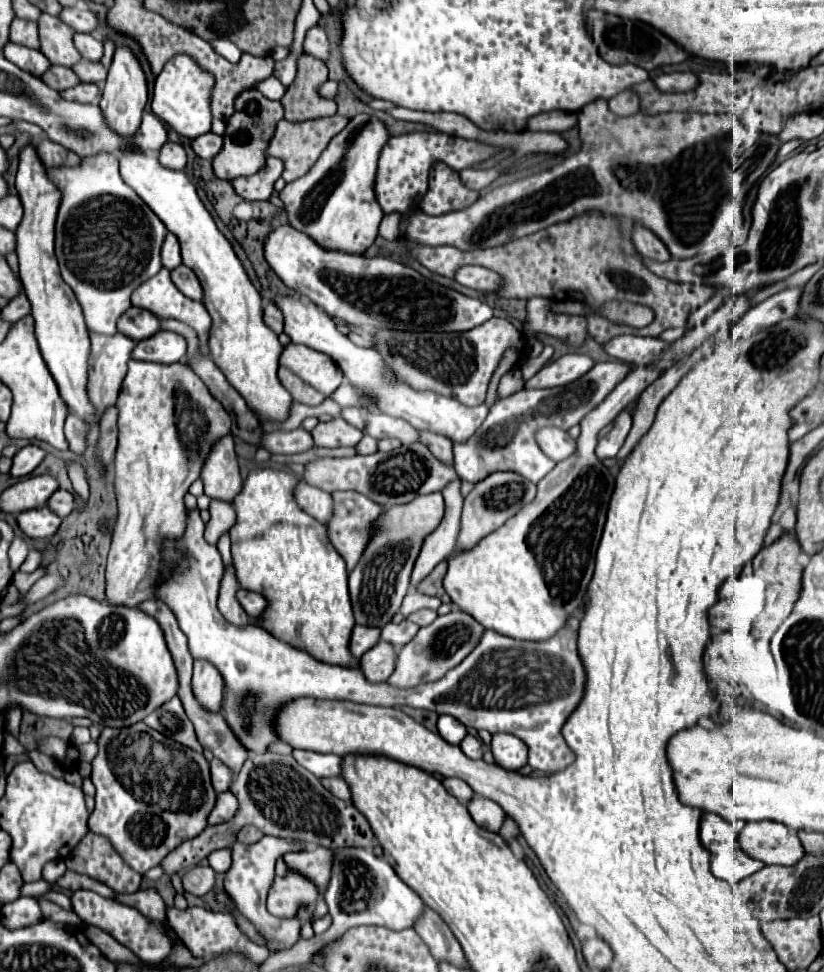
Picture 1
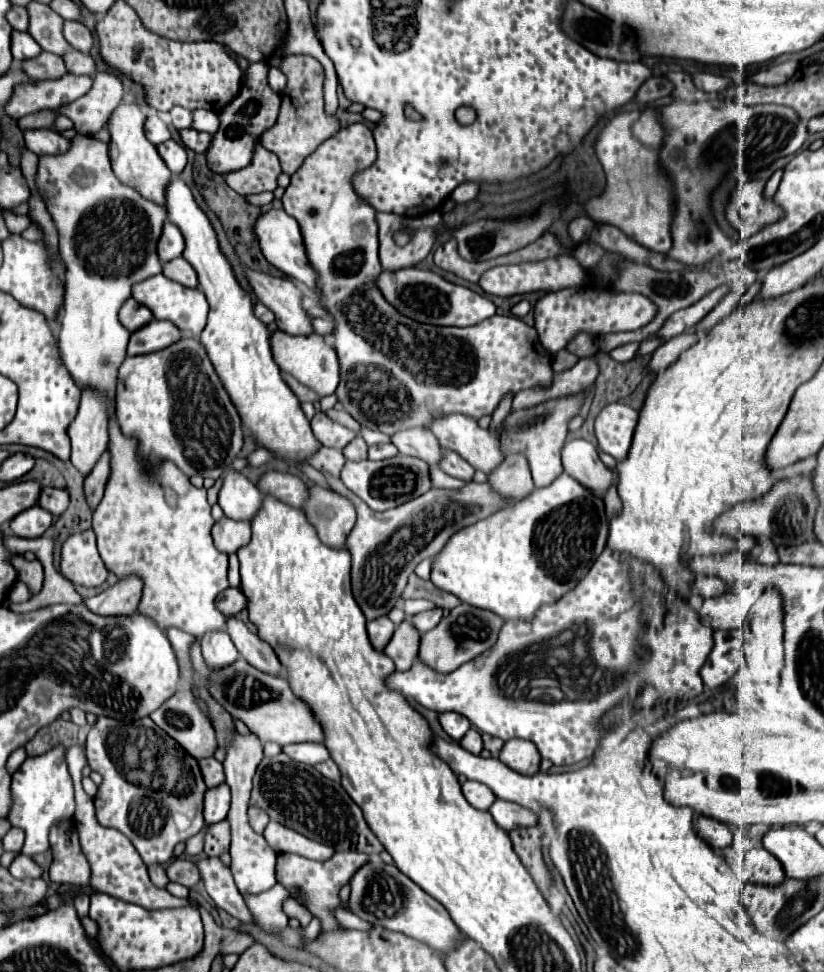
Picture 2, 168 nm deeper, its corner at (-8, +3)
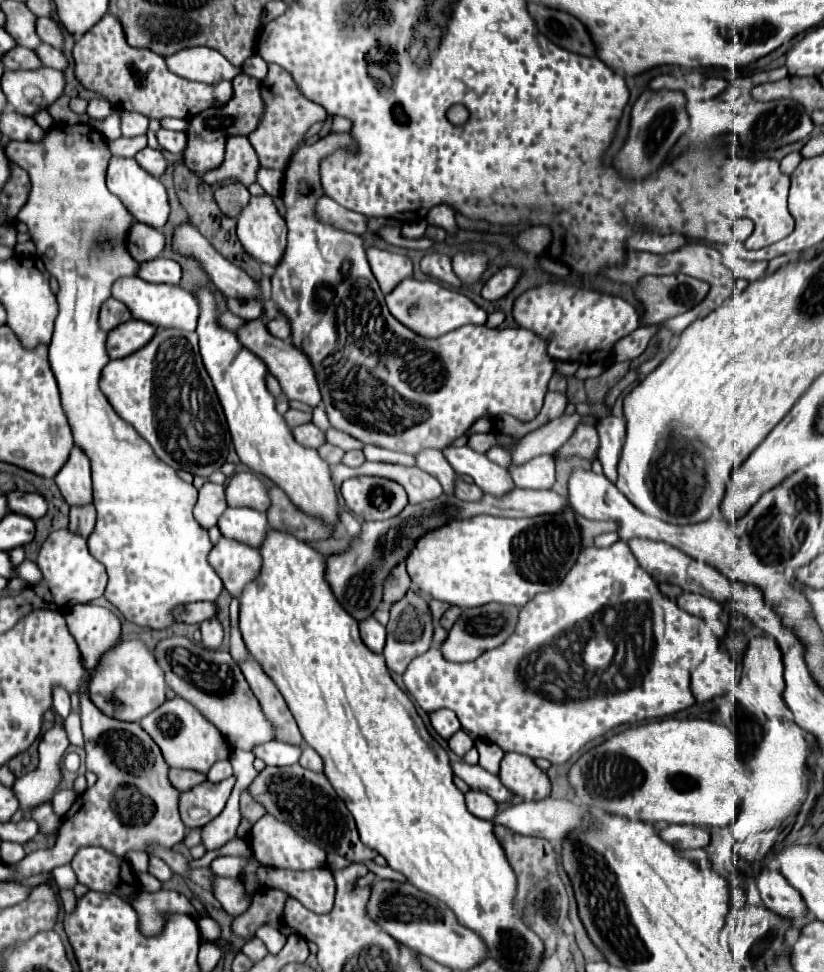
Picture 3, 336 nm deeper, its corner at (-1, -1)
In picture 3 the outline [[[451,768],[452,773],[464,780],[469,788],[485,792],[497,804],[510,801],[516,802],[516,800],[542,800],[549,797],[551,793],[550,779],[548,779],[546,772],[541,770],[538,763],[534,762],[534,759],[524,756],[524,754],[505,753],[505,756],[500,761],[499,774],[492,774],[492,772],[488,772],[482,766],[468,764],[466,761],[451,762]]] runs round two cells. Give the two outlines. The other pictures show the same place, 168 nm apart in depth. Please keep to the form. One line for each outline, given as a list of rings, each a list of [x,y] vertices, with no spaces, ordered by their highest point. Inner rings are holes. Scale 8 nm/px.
[[[505,753],[497,776],[510,792],[515,793],[516,800],[542,800],[551,793],[546,772],[541,770],[534,759],[524,754]]]
[[[466,761],[451,762],[452,773],[464,782],[472,790],[481,790],[491,796],[497,804],[515,801],[515,793],[510,792],[500,781],[497,774],[488,772],[478,764],[468,764]]]

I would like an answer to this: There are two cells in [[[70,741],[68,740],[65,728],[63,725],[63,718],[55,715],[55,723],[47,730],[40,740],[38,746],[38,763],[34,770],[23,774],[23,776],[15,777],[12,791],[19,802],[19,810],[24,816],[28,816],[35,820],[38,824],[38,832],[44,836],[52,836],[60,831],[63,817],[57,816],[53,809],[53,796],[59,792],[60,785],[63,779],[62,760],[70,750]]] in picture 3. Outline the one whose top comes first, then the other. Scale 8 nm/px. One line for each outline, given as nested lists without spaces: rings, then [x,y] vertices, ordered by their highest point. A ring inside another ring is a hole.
[[[55,715],[55,723],[41,736],[36,768],[27,774],[23,774],[23,776],[15,777],[15,782],[11,787],[16,799],[18,799],[19,810],[22,811],[24,816],[31,815],[32,810],[38,806],[42,806],[42,804],[53,803],[53,796],[56,792],[59,792],[63,779],[61,763],[71,746],[65,732],[63,718]]]
[[[53,803],[42,804],[42,806],[34,808],[28,817],[38,824],[38,832],[47,837],[57,834],[63,822],[63,817],[57,816],[54,812]]]

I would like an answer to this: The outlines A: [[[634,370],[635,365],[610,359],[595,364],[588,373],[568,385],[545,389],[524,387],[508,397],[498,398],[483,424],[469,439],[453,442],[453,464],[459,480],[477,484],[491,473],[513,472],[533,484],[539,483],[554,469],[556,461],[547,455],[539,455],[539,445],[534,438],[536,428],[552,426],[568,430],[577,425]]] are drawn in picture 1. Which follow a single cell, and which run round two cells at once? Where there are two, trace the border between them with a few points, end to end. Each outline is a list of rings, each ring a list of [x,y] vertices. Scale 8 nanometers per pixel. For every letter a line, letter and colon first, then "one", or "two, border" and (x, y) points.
A: one

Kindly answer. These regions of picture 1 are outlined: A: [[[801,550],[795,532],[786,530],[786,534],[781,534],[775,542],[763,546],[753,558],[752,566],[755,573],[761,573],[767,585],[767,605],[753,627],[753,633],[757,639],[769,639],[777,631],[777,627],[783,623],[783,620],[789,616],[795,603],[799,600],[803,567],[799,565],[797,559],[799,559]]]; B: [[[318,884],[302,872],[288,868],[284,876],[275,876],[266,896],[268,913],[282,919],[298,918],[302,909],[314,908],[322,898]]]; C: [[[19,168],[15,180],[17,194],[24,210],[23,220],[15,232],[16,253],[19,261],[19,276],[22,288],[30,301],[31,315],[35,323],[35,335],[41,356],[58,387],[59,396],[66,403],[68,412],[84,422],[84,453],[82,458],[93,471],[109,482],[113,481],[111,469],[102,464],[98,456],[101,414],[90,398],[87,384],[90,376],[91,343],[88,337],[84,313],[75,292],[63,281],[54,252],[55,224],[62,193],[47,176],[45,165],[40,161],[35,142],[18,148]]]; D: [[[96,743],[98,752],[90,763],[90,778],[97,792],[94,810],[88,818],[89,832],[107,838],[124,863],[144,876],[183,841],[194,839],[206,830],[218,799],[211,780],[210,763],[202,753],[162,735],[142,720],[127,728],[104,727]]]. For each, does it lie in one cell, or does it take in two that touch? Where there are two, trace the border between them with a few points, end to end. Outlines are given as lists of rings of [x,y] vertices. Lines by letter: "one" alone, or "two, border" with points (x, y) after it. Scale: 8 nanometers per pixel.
A: one
B: one
C: one
D: one

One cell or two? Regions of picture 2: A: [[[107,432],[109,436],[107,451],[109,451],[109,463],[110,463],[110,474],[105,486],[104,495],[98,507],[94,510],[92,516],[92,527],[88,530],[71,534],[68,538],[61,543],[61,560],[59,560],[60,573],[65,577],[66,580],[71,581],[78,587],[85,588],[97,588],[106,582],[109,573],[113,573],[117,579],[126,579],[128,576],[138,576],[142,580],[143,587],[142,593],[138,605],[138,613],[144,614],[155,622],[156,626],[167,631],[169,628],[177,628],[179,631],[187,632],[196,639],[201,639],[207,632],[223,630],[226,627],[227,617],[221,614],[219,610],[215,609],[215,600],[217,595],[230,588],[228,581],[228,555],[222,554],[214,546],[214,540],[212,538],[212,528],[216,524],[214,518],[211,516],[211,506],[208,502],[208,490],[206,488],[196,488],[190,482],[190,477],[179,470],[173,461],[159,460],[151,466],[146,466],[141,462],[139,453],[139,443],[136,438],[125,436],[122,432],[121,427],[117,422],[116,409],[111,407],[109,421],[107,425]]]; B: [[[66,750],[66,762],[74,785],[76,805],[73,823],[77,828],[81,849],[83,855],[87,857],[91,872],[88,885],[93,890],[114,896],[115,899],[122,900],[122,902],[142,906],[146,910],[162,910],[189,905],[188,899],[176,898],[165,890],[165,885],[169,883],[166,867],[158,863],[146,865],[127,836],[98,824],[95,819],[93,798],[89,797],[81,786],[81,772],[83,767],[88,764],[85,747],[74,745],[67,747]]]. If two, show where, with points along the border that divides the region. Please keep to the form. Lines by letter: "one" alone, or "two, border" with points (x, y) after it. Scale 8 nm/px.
A: two, border (92, 527), (98, 554), (110, 572)
B: two, border (147, 865), (146, 869), (149, 879), (156, 886), (164, 889)

